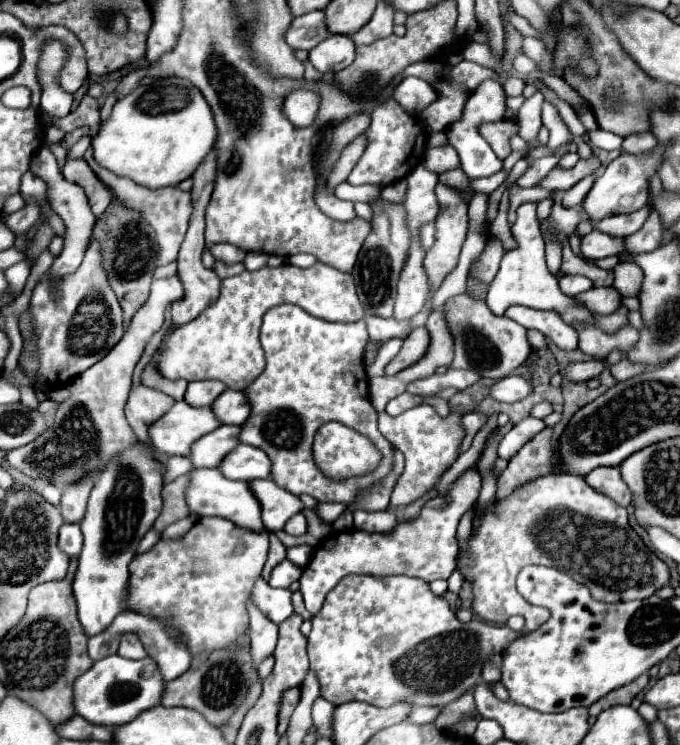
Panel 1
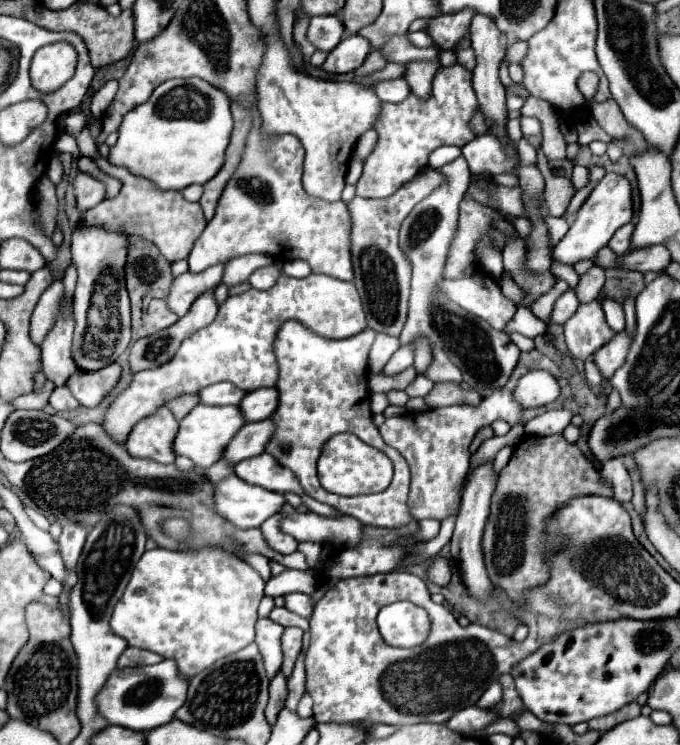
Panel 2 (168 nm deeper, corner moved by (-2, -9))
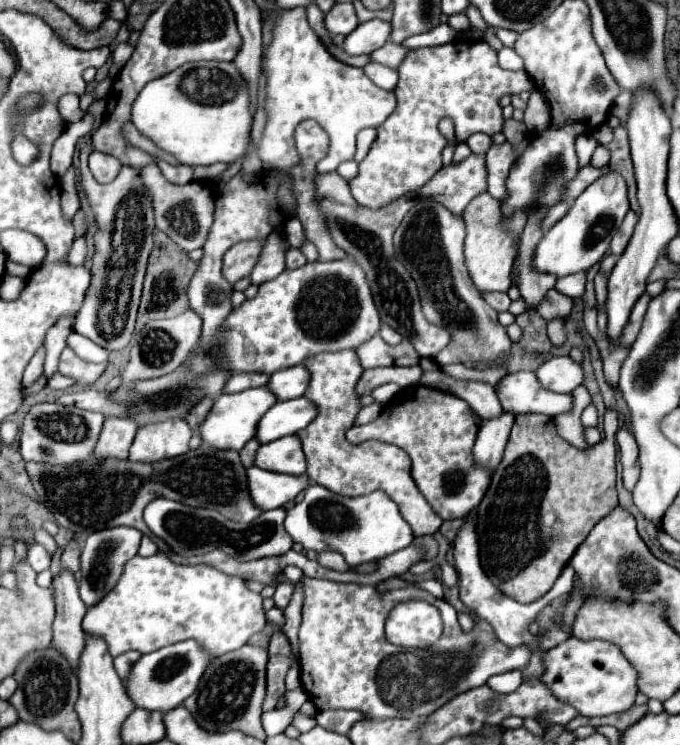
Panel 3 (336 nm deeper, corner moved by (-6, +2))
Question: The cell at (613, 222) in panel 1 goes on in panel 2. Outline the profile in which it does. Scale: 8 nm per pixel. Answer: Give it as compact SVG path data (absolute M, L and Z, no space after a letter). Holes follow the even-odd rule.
M625 224L625 226L621 226L621 228L613 234L613 238L609 240L609 248L611 248L613 252L617 252L617 254L627 252L629 246L631 246L631 234L633 234L633 230L635 230L635 224Z

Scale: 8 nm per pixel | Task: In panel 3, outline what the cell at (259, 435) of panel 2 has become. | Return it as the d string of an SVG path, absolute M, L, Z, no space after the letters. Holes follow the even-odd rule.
M289 399L275 403L259 421L259 433L255 435L261 443L281 439L285 435L295 435L305 429L317 417L317 407L307 399Z

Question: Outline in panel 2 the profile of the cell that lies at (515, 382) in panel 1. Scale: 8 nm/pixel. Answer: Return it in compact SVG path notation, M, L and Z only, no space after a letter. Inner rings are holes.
M533 370L527 372L515 386L513 398L519 402L523 408L537 408L545 406L559 396L559 384L557 380L545 372L545 370Z

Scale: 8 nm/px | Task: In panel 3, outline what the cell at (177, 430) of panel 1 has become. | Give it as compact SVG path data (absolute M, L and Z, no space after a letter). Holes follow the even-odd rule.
M255 387L255 389L247 389L241 393L223 393L221 397L215 399L215 405L211 409L211 413L207 415L205 423L199 427L199 435L203 437L203 441L215 449L243 449L247 441L251 441L255 437L257 431L257 423L259 419L277 403L275 393L271 393L271 389L265 387Z

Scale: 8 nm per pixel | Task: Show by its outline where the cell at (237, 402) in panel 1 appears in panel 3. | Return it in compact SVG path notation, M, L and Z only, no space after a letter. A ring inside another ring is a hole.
M295 365L289 369L275 371L267 385L271 385L271 391L279 397L279 401L301 397L309 385L311 373L305 365Z

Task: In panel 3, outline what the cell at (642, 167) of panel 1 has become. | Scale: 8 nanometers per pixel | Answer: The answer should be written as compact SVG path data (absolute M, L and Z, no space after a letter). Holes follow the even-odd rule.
M607 171L599 181L589 185L569 207L567 215L557 221L539 241L533 253L533 269L539 273L551 273L555 277L567 277L579 271L591 269L603 259L613 235L619 231L623 217L629 209L627 185L617 171Z

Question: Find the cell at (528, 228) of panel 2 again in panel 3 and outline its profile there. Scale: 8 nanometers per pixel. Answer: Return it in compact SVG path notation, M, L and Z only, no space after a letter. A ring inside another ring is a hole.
M493 143L493 147L485 155L487 163L487 191L495 199L505 199L505 177L509 175L511 165L515 163L515 151L511 149L511 143Z

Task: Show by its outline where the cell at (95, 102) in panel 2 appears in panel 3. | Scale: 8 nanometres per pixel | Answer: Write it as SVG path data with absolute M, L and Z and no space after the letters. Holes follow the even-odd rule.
M119 43L119 45L115 47L115 51L113 51L113 61L119 63L119 65L123 65L123 63L131 57L133 49L135 49L135 47L129 45L129 43Z

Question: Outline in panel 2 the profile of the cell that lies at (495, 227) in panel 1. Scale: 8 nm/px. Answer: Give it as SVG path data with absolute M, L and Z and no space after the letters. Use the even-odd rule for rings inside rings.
M504 271L501 275L501 282L503 294L505 294L516 306L520 306L523 300L523 290L514 282L507 271Z

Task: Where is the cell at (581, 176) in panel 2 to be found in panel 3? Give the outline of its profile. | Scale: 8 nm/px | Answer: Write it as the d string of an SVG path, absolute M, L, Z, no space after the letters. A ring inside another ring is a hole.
M597 147L595 149L595 153L593 153L593 159L591 159L591 165L595 165L595 167L605 167L607 163L609 163L609 157L611 157L611 153L609 153L609 149L605 149L605 147Z

